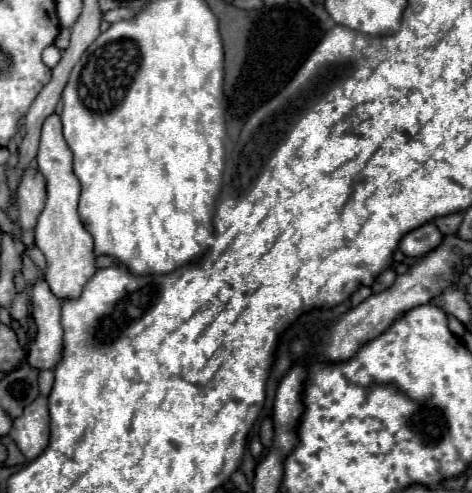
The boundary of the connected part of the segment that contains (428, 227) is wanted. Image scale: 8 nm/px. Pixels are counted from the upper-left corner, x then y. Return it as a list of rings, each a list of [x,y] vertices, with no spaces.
[[[428,222],[428,224],[422,224],[422,226],[414,228],[412,232],[408,232],[408,234],[400,240],[400,250],[402,250],[406,256],[420,258],[420,256],[424,256],[426,252],[434,250],[440,242],[442,242],[440,230],[438,230],[432,222]]]

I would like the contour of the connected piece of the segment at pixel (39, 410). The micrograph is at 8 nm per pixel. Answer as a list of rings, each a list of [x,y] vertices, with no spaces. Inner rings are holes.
[[[38,396],[32,404],[24,408],[24,414],[12,422],[10,436],[18,444],[20,452],[34,460],[48,444],[50,438],[50,416],[48,416],[48,404],[44,396]]]

